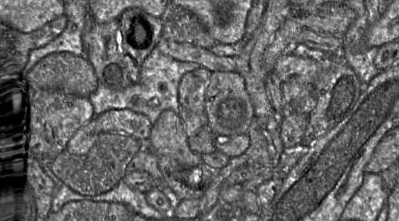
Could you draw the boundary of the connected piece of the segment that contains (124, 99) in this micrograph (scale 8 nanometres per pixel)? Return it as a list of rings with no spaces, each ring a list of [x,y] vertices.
[[[131,84],[122,90],[112,90],[103,85],[99,85],[87,99],[92,104],[95,117],[109,110],[128,109],[145,115],[154,125],[156,123],[155,118],[158,116],[158,112],[154,112],[154,109],[149,107],[148,103],[141,102],[136,104],[136,100],[130,100],[130,95],[141,88],[142,86],[140,85]]]

